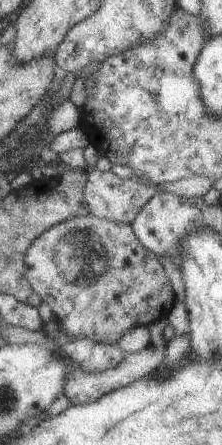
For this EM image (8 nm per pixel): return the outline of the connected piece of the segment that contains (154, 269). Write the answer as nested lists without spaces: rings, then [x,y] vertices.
[[[74,216],[58,222],[35,237],[25,251],[23,276],[41,301],[52,310],[60,331],[95,342],[115,343],[115,339],[134,326],[162,320],[172,309],[174,292],[161,261],[144,249],[130,224],[116,223],[96,216]]]

